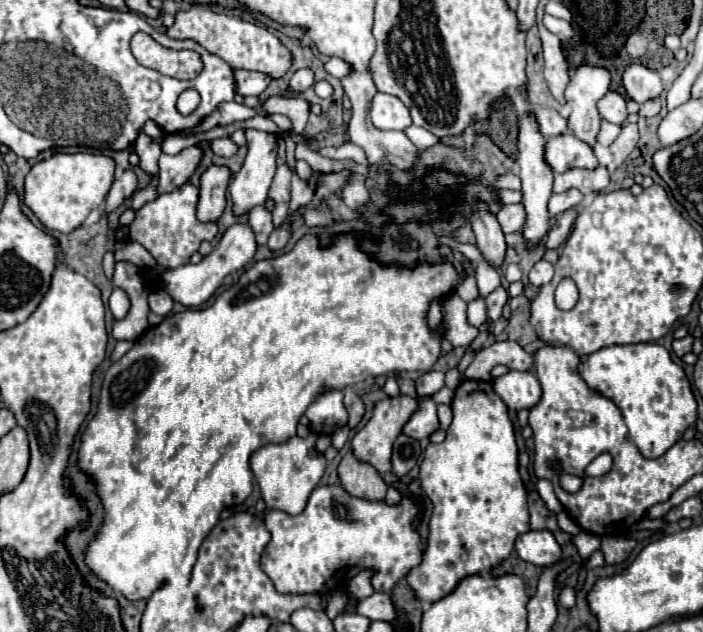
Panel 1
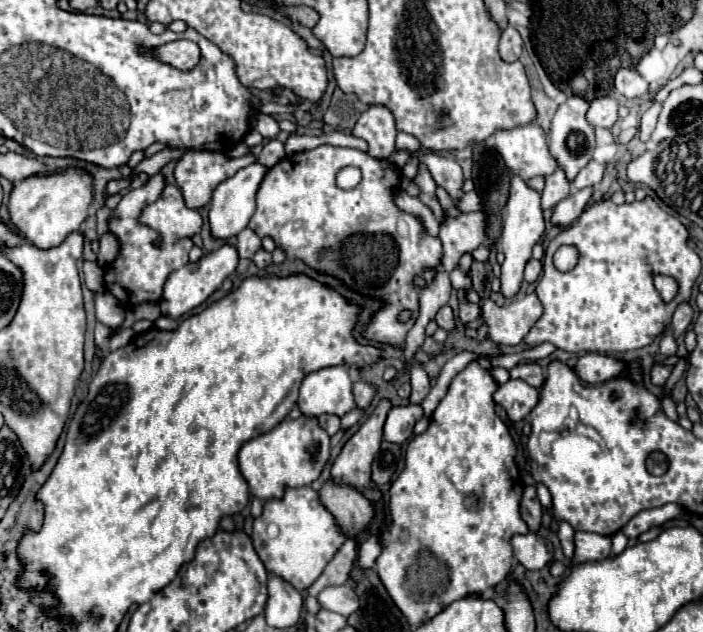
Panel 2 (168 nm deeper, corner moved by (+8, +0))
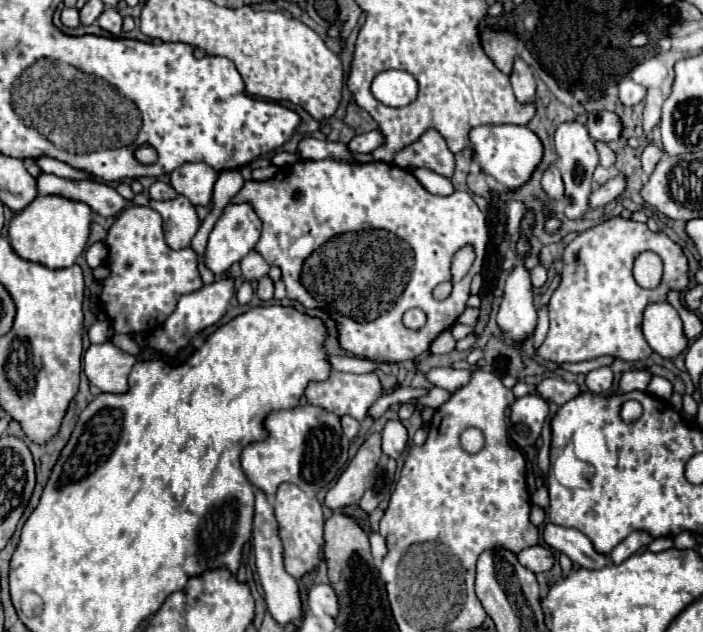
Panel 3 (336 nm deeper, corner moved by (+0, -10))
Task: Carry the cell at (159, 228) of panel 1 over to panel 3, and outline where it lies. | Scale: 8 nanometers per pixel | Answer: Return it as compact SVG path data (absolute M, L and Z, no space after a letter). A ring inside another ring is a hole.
M178 196L176 200L168 200L168 202L150 200L148 206L154 208L156 212L160 212L160 216L164 220L166 244L172 250L190 246L190 240L194 238L194 234L200 228L200 218L186 196Z

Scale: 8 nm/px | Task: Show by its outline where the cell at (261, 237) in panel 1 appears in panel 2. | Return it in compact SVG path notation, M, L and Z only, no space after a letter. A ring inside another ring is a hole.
M244 228L236 238L238 238L236 248L240 258L252 258L260 250L260 236L254 230Z

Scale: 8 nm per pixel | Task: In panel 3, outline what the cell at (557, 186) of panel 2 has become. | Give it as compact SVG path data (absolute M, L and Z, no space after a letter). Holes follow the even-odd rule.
M550 164L550 166L544 170L542 188L544 188L544 192L546 192L550 198L562 198L562 196L564 196L564 184L562 184L562 178L560 178L560 172L558 172L556 164Z

